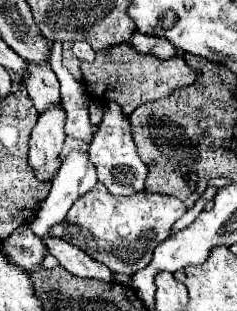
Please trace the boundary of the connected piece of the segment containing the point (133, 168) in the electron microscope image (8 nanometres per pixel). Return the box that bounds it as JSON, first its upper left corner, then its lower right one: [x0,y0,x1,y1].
[88,102,148,196]

